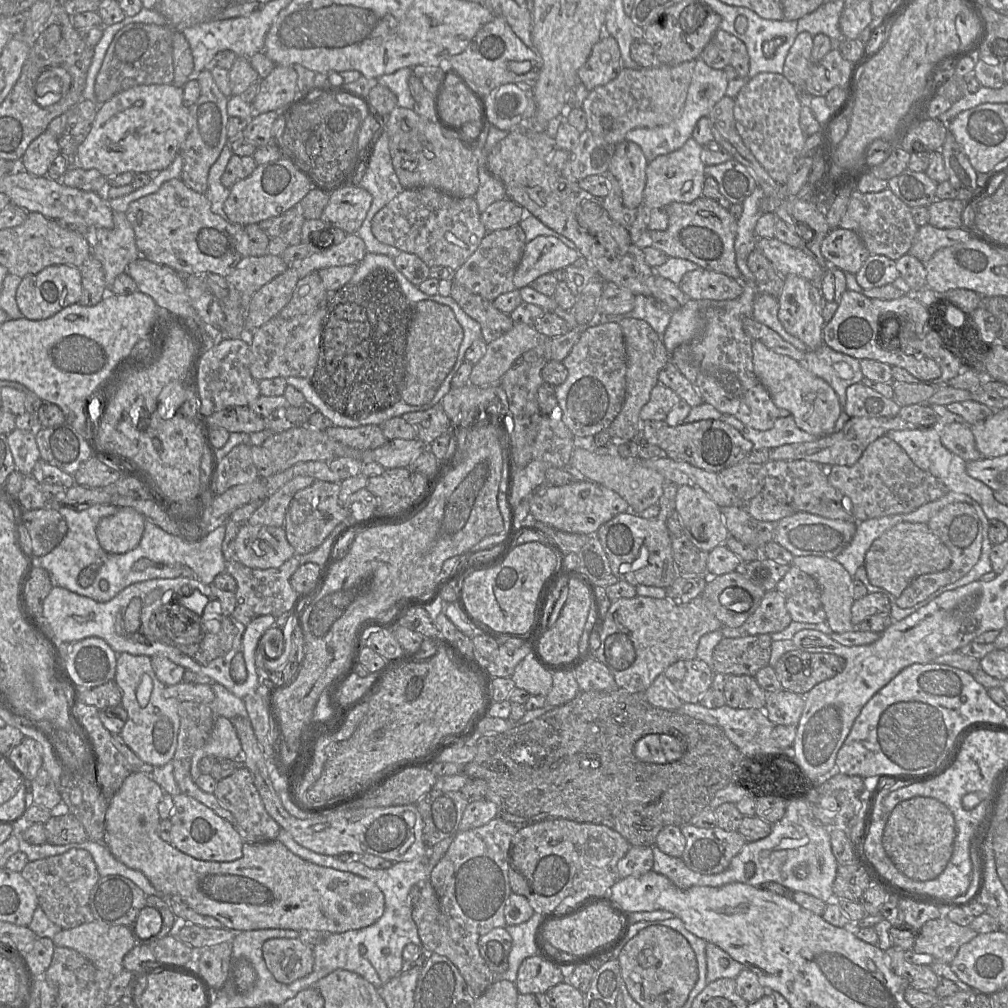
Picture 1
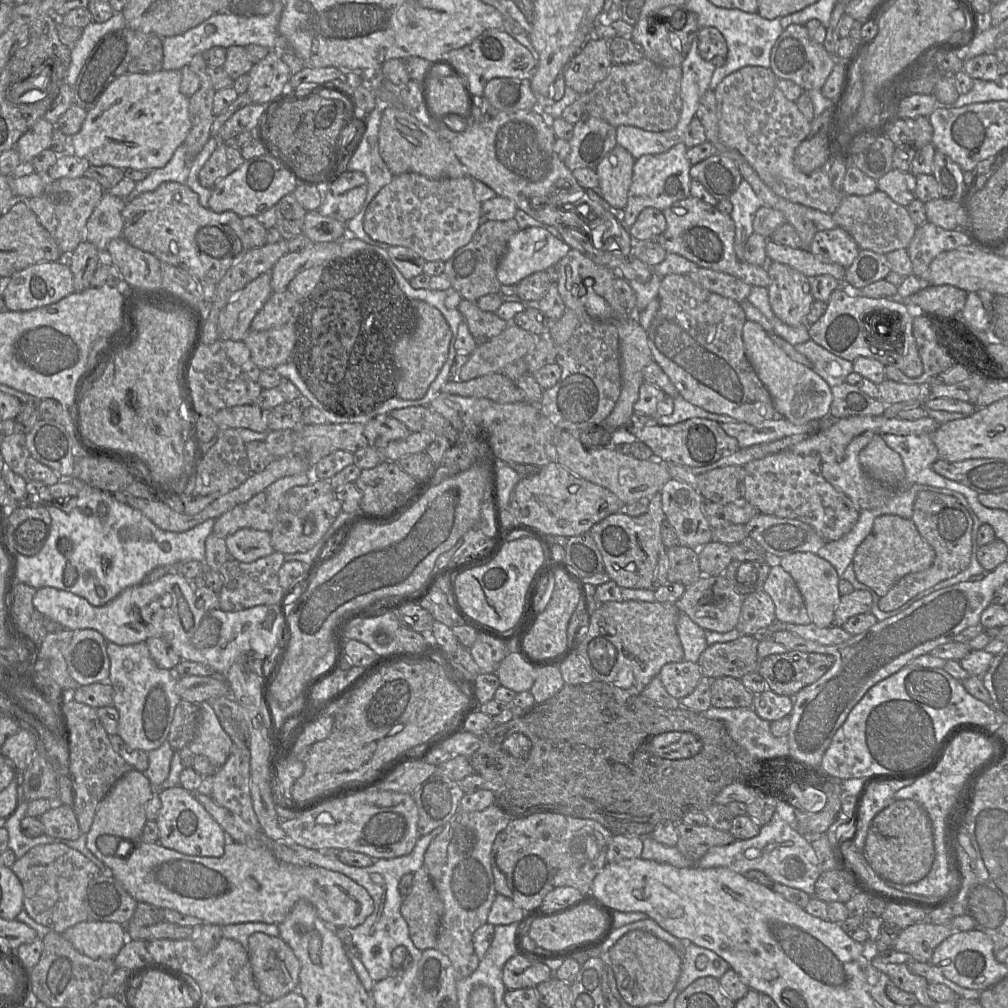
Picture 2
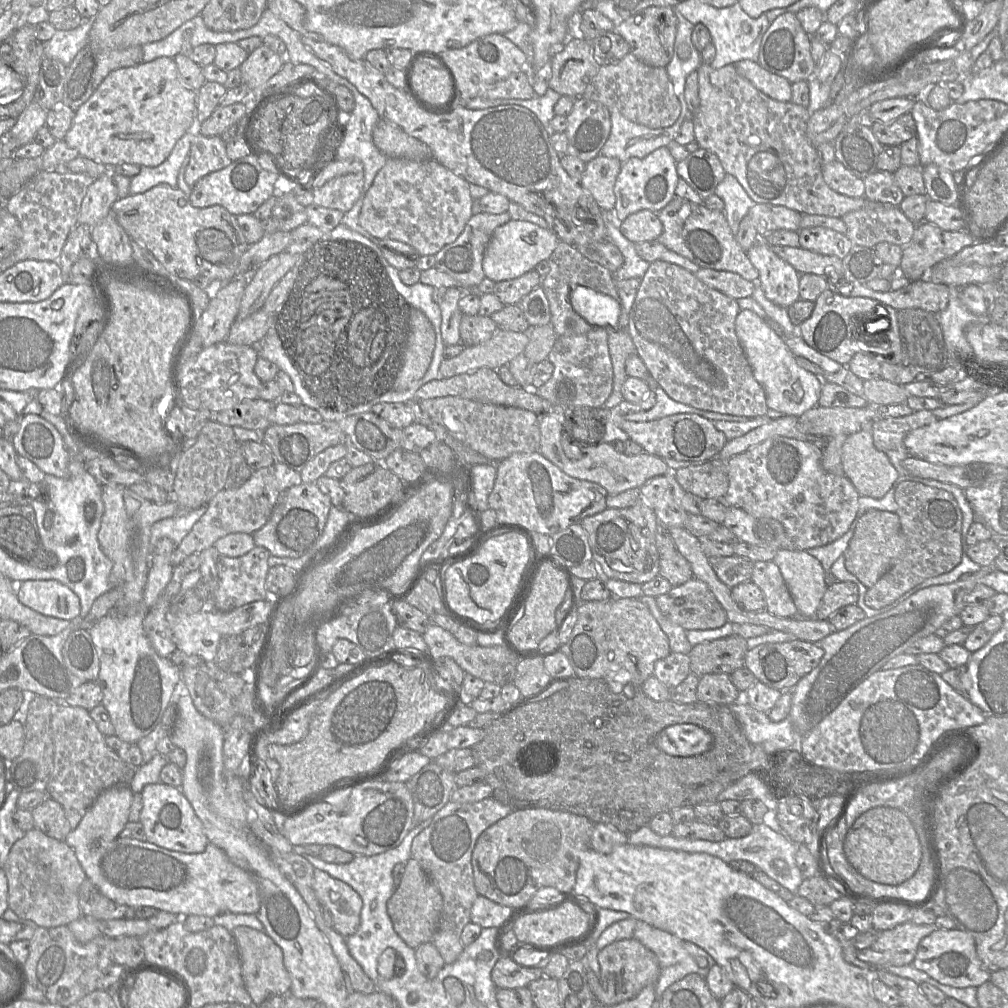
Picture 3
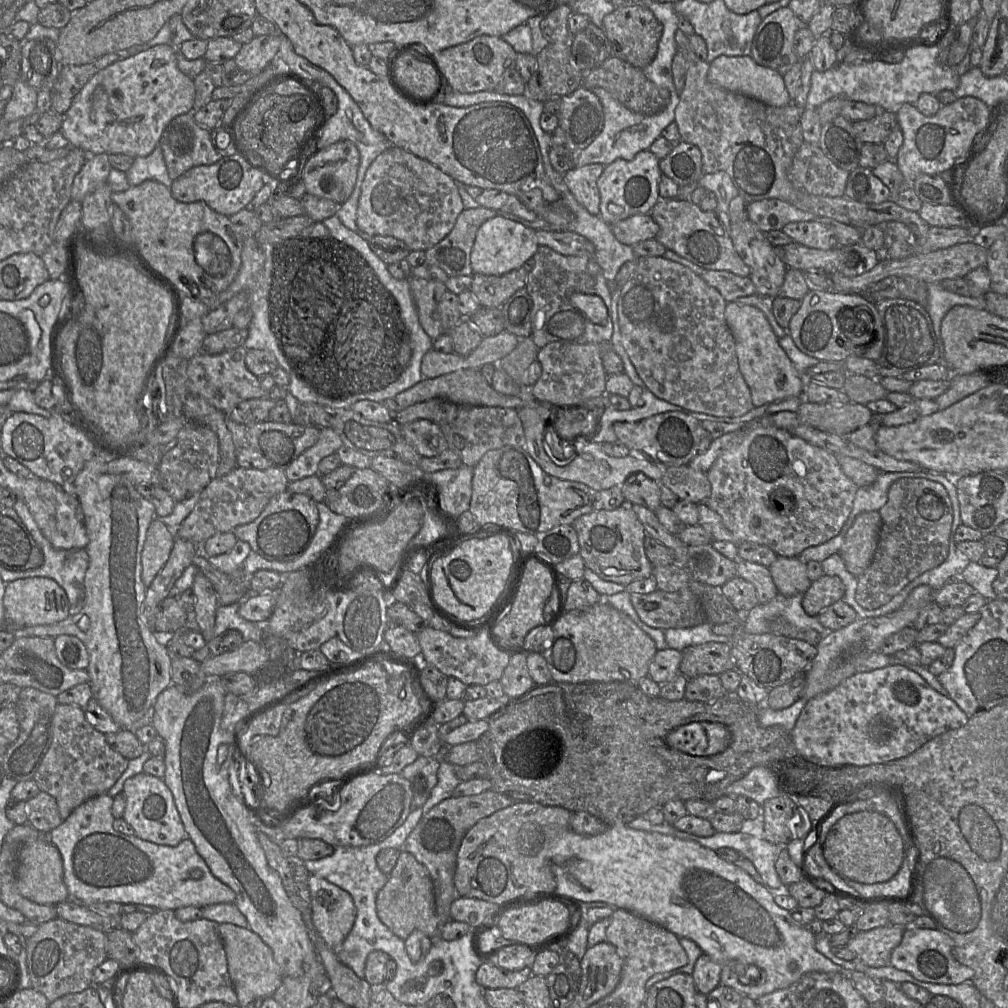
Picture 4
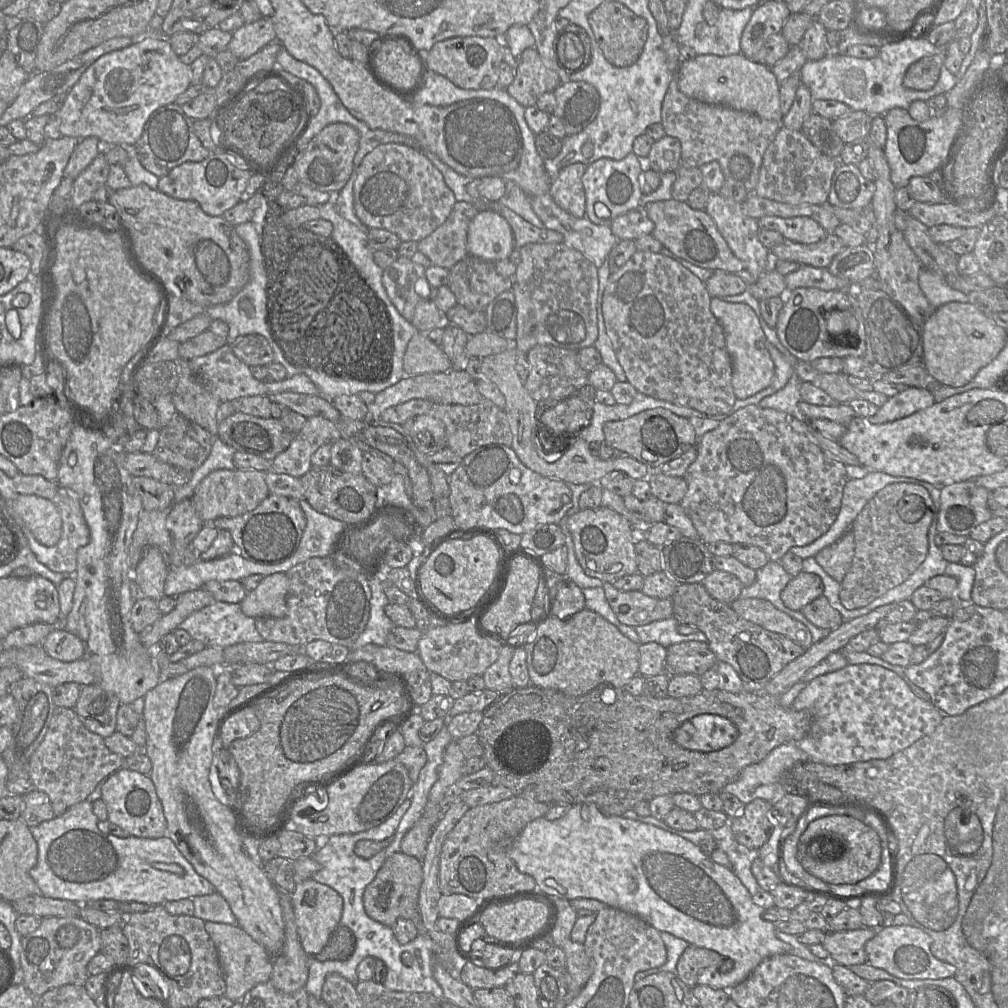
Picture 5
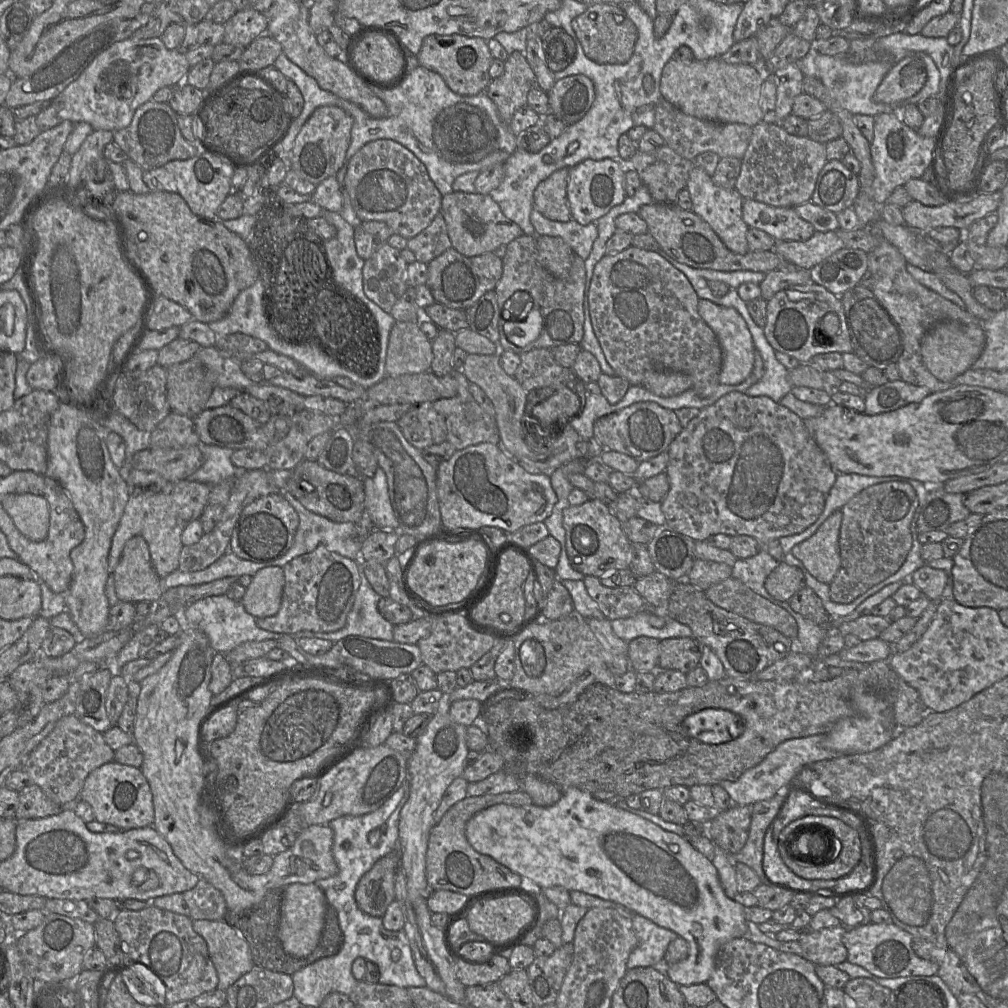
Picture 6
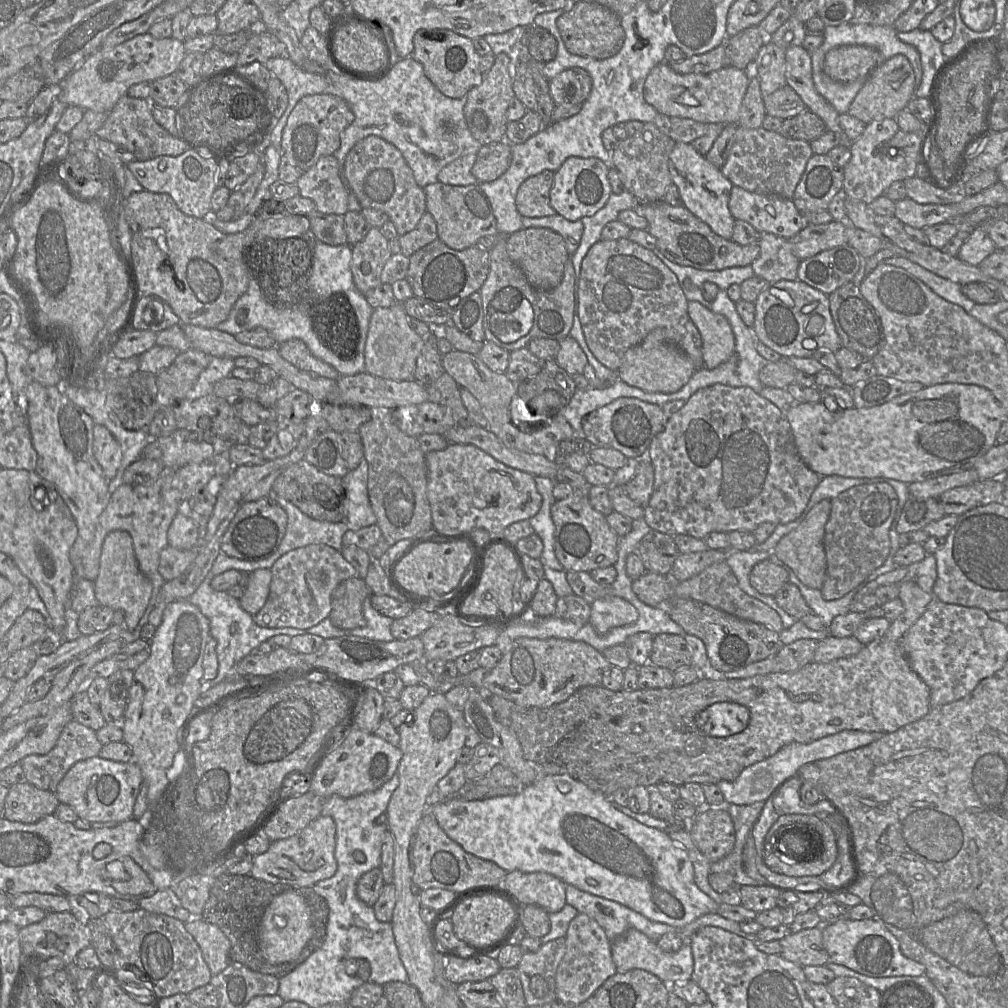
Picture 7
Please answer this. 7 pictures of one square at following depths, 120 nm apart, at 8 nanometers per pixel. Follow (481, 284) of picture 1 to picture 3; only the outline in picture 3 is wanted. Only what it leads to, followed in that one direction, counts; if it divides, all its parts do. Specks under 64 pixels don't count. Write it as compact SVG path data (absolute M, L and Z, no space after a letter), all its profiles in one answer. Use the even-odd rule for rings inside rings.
M481 212L472 215L463 232L451 244L444 246L435 254L435 267L438 271L448 274L456 281L461 290L468 290L480 284L486 277L483 271L483 257L494 231L511 220L507 212L502 214L488 214Z

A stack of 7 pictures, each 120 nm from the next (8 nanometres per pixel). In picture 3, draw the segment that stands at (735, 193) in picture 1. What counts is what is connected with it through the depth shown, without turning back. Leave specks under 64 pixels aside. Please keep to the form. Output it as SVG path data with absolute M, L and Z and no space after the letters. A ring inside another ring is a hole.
M702 147L678 161L676 169L680 179L689 184L702 199L715 195L716 187L727 175L719 158Z

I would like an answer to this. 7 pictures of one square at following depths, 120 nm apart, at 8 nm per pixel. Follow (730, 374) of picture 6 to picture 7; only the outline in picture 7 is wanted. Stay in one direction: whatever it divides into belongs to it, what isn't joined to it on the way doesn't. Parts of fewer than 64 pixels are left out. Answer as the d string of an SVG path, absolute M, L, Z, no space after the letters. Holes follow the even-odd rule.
M696 301L688 303L688 315L702 337L704 367L713 369L726 362L735 352L735 337L727 318Z

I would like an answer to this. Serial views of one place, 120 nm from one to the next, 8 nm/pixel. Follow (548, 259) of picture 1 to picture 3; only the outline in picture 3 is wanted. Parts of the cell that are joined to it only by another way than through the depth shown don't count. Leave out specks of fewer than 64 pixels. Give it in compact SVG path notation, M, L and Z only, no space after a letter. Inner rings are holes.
M510 220L498 227L485 250L483 271L485 277L494 282L512 280L534 270L541 261L548 260L560 240L550 230L526 221Z

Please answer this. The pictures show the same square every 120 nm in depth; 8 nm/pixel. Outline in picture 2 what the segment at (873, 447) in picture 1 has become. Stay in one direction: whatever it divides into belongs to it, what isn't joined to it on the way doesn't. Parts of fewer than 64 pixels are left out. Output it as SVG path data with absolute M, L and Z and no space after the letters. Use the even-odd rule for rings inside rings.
M864 432L855 437L848 445L842 461L821 463L823 477L849 497L859 511L881 507L898 490L870 478L861 467L859 453L869 444L874 435L876 434L873 432Z

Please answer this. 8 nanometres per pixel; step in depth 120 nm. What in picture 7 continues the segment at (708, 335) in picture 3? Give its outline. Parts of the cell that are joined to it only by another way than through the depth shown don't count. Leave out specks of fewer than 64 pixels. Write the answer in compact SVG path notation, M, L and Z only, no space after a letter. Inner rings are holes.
M628 238L599 240L583 258L576 291L576 314L586 343L593 355L617 372L625 353L640 344L654 329L661 329L665 340L685 352L696 368L704 367L702 337L688 315L688 303L677 276L654 254Z

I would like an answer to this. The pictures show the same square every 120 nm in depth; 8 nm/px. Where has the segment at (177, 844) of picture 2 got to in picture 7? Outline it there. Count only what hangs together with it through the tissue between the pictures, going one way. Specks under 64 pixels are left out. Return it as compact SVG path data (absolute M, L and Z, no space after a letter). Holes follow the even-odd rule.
M97 756L76 762L57 785L54 794L61 804L70 806L81 820L122 823L133 817L141 783L141 770L134 761L119 763Z

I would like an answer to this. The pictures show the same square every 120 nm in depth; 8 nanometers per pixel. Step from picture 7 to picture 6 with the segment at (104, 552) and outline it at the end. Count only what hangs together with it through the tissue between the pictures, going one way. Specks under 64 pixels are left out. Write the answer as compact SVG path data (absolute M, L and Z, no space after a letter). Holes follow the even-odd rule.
M140 536L125 543L111 576L116 596L121 602L155 601L164 592L162 579L152 566L148 544Z

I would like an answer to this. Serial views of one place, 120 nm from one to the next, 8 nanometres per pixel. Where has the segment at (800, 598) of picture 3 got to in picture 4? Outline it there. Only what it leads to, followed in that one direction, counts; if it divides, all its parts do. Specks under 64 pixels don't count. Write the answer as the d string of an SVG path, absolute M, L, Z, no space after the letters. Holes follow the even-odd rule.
M777 555L769 570L779 593L785 596L804 594L812 583L807 575L806 562L800 557Z

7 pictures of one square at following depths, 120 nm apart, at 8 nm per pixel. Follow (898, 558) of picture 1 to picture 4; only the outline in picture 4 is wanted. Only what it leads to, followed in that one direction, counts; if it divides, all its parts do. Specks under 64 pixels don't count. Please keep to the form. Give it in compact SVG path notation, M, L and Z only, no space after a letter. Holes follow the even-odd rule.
M879 511L859 514L845 535L838 552L846 569L859 577L870 565L879 539L882 520Z

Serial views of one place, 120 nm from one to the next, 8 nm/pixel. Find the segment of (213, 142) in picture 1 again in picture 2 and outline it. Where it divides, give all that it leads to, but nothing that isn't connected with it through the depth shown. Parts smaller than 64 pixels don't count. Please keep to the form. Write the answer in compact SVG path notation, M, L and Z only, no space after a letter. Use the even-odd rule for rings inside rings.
M202 54L195 55L188 66L200 80L198 91L189 98L191 129L184 142L188 153L194 158L212 137L211 129L215 118L213 99L216 90Z

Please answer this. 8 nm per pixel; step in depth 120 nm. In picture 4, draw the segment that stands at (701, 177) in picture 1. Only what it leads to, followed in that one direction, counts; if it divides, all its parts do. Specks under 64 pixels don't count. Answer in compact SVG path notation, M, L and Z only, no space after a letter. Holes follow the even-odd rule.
M649 150L640 151L632 160L617 159L605 166L597 180L600 194L598 216L607 224L626 219L635 214L650 214L660 199L659 183L663 176L660 160Z

